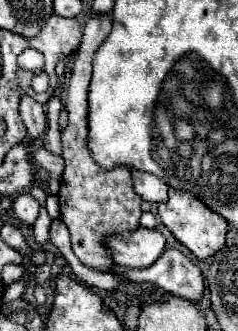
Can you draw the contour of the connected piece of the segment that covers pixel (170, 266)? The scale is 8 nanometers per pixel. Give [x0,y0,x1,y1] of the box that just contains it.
[112,249,204,301]

